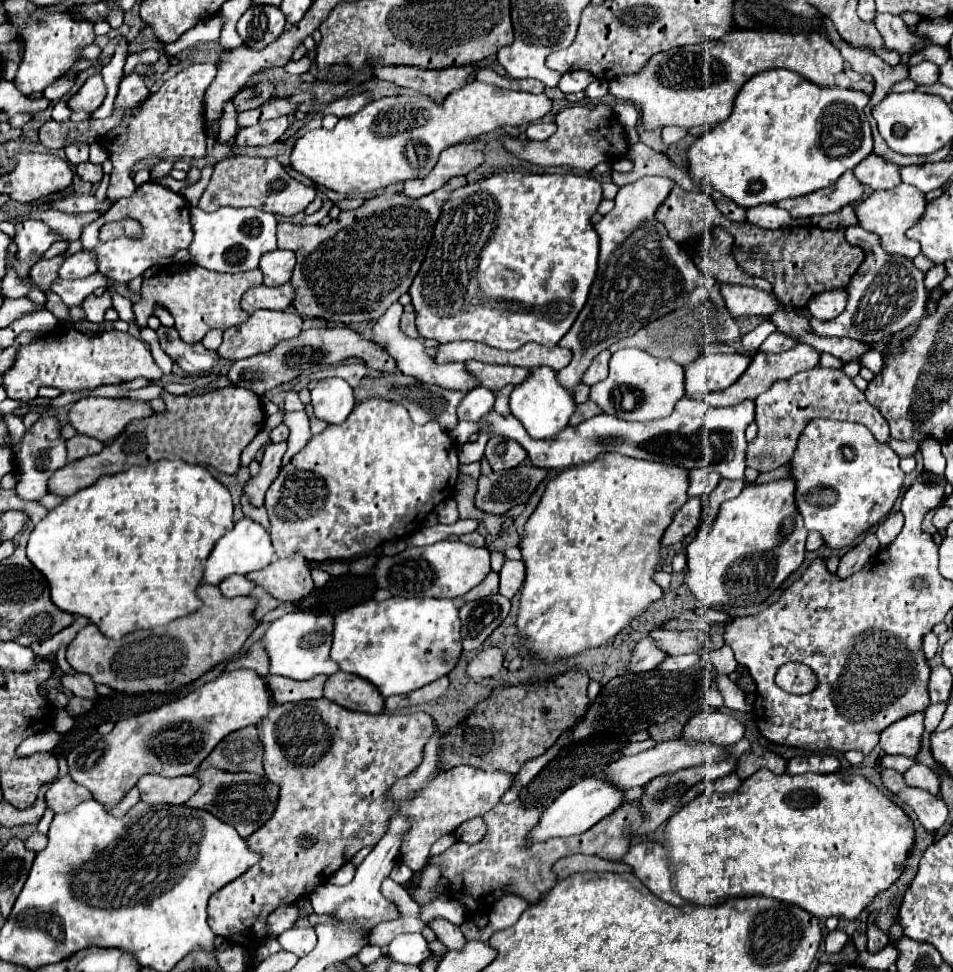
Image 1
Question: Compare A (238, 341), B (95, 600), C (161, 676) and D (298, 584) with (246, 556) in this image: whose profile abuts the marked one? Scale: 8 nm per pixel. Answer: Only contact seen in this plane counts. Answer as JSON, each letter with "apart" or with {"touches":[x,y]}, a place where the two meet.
{"A":"apart","B":{"touches":[212,549]},"C":{"touches":[210,584]},"D":{"touches":[260,569]}}

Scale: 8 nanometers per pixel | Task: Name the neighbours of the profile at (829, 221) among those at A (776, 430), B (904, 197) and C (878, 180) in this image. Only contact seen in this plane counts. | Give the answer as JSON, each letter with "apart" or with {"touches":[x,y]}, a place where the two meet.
{"A":"apart","B":{"touches":[856,213]},"C":"apart"}

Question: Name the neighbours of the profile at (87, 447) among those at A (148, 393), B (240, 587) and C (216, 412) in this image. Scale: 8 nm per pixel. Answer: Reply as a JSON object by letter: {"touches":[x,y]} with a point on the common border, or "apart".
{"A":"apart","B":"apart","C":{"touches":[88,455]}}

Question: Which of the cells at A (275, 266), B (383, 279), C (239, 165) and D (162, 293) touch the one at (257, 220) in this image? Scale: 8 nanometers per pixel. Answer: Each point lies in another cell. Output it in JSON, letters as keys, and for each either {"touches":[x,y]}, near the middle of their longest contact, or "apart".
{"A":{"touches":[263,254]},"B":{"touches":[275,236]},"C":{"touches":[236,206]},"D":{"touches":[229,272]}}

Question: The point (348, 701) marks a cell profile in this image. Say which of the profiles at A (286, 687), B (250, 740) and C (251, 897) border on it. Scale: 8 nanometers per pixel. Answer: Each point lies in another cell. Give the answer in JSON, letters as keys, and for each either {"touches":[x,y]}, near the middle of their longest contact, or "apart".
{"A":{"touches":[323,686]},"B":"apart","C":{"touches":[349,708]}}

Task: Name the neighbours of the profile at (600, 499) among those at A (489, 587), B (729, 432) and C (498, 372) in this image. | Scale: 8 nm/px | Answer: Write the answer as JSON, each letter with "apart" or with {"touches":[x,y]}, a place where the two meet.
{"A":"apart","B":{"touches":[626,456]},"C":"apart"}

